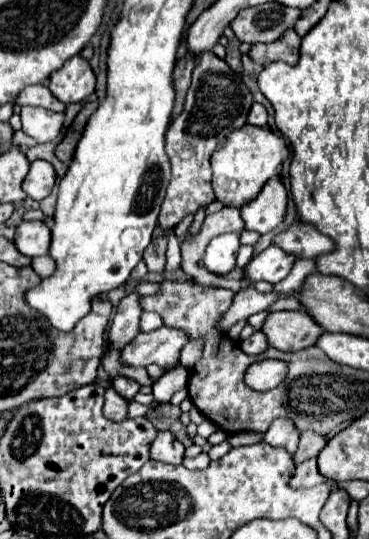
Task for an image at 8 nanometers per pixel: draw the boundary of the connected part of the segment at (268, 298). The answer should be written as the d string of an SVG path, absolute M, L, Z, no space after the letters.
M248 288L248 290L242 290L234 296L234 302L230 306L230 310L224 314L222 322L220 322L220 328L222 330L228 330L234 322L238 322L240 318L250 318L252 314L258 314L258 312L266 312L276 300L280 298L298 298L298 290L296 292L290 292L290 294L276 294L276 292L270 292L270 294L262 294L258 292L256 288Z

